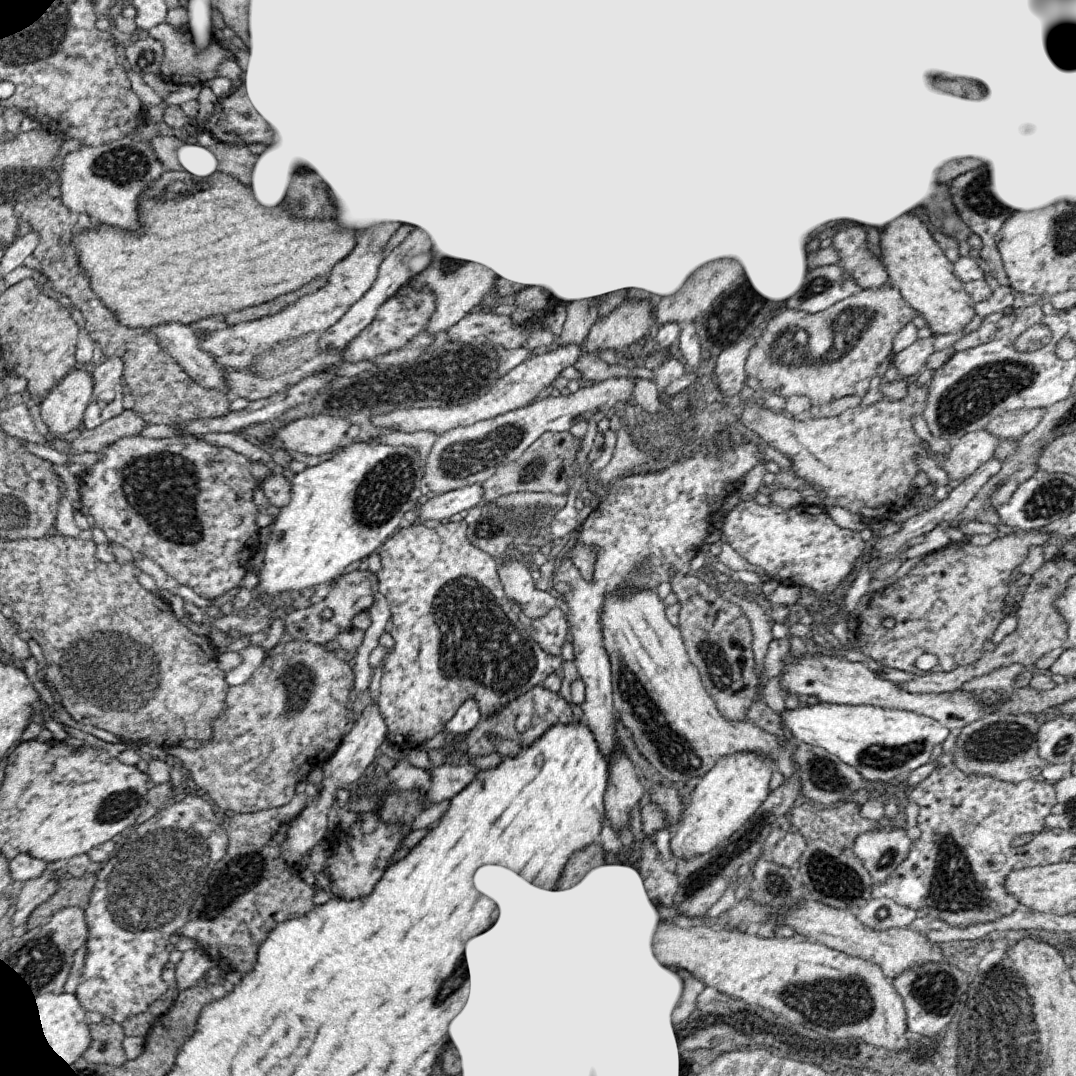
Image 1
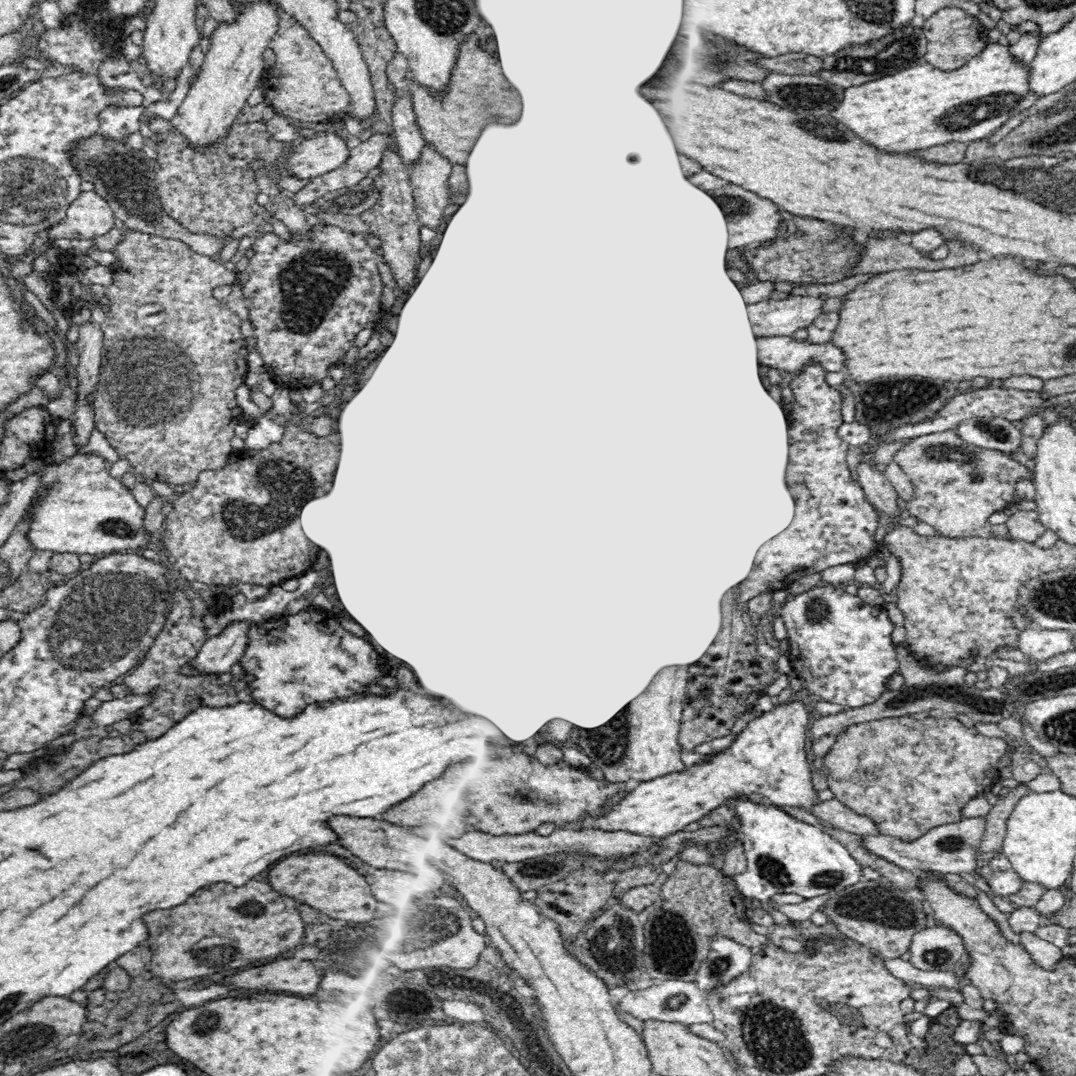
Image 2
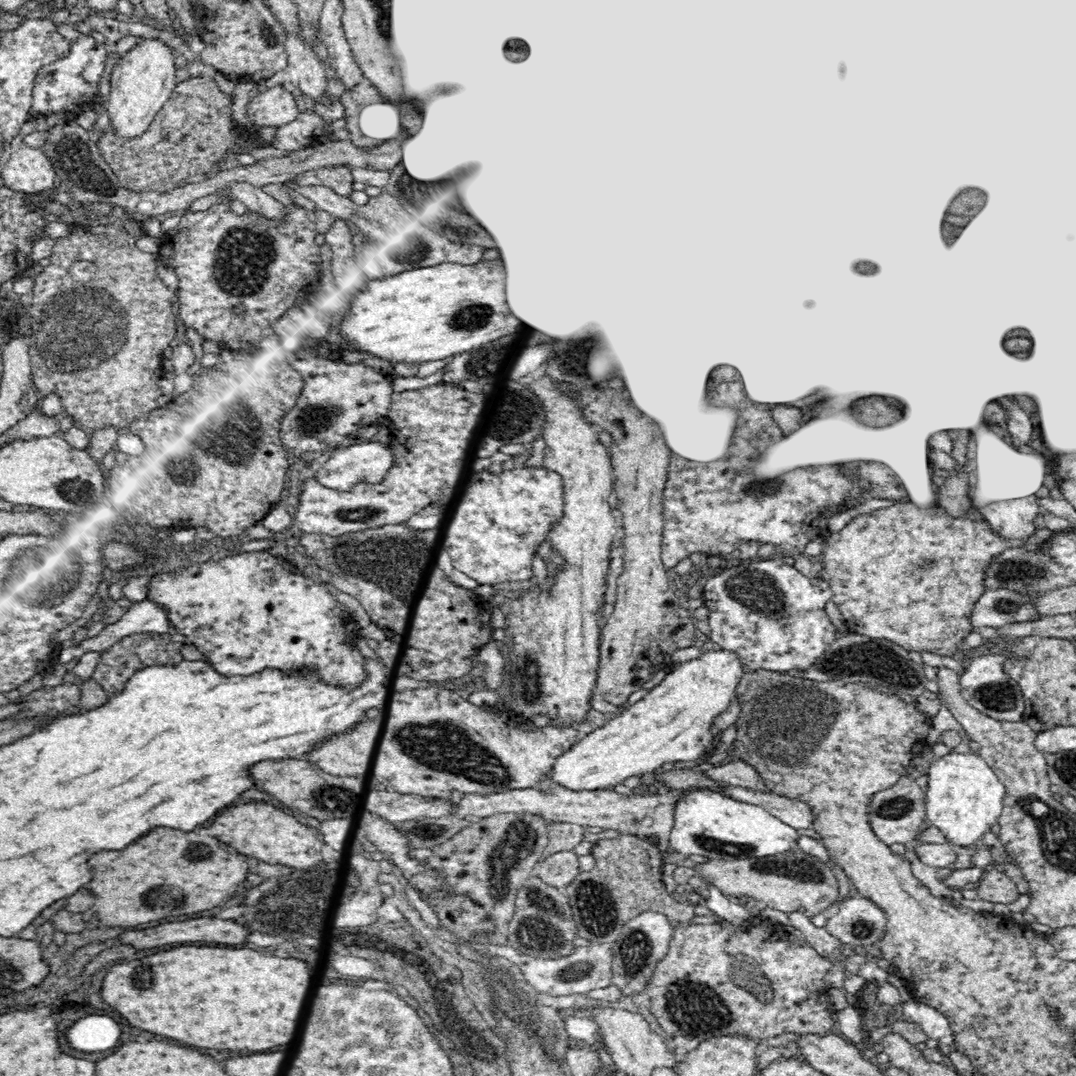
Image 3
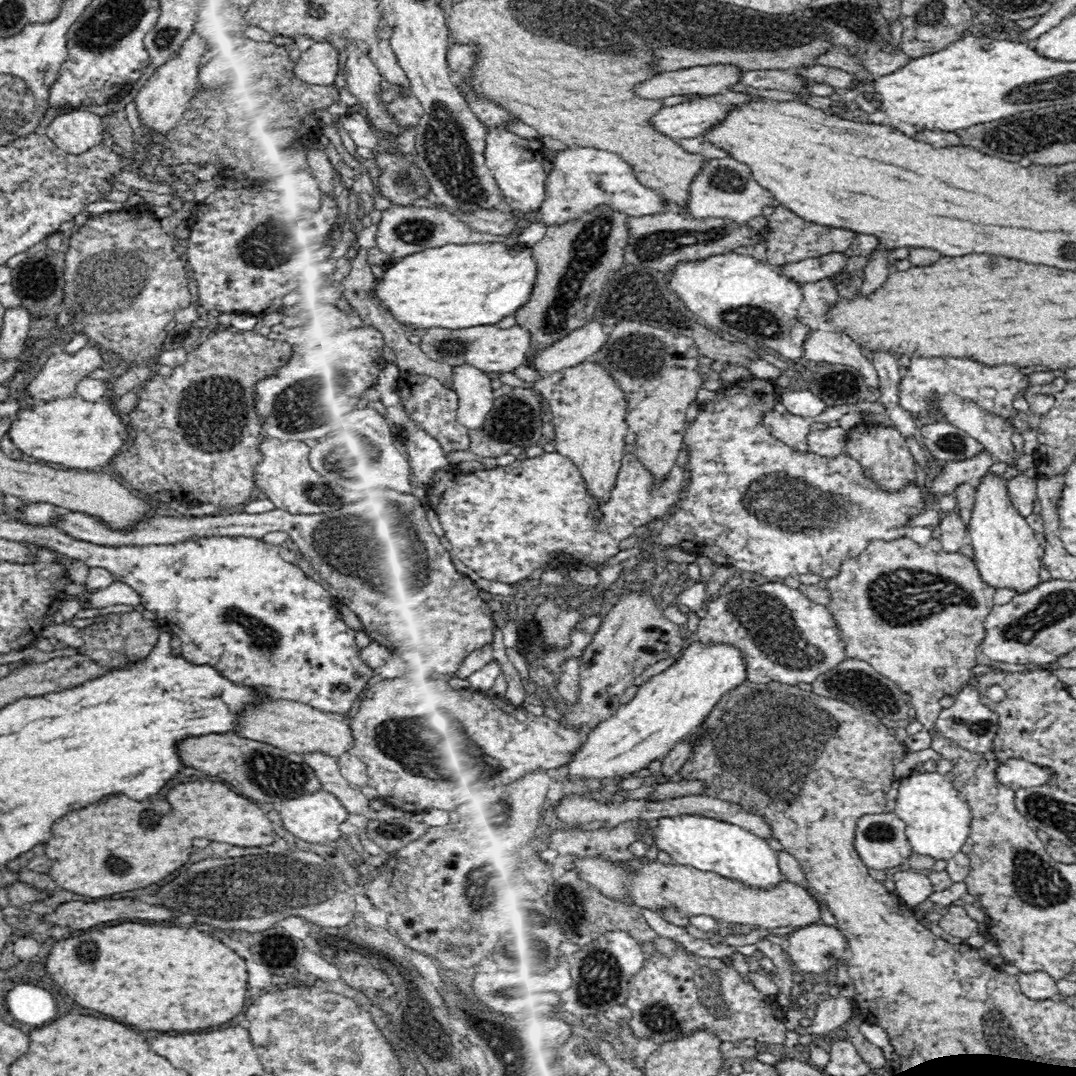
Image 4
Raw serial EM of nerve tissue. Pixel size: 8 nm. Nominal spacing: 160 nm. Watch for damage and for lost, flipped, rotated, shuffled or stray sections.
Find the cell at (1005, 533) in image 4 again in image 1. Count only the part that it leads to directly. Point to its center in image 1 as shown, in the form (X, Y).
(915, 261)

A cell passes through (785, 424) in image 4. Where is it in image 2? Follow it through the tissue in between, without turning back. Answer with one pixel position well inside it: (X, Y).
(958, 597)

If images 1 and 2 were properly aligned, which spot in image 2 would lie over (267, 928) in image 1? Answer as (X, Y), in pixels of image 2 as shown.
(183, 699)

